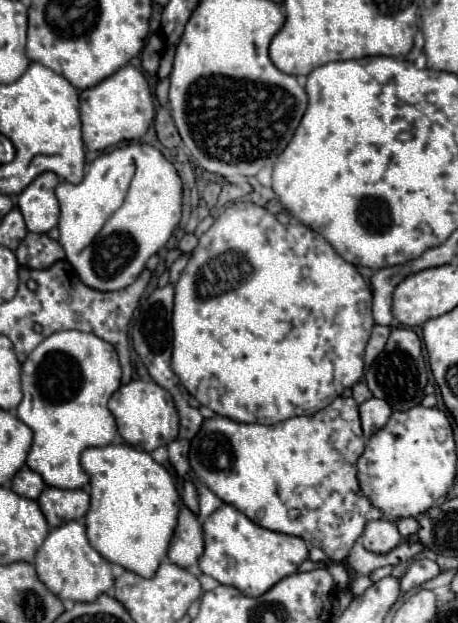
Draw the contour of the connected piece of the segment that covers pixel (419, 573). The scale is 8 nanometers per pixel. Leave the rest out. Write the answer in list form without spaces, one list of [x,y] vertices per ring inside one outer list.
[[[423,557],[423,559],[415,559],[415,561],[411,563],[411,567],[407,569],[407,573],[399,579],[399,583],[401,583],[401,585],[399,585],[399,587],[401,587],[401,593],[407,593],[407,591],[423,585],[425,581],[433,579],[435,575],[439,575],[439,567],[437,567],[435,561],[425,559],[425,557]]]

